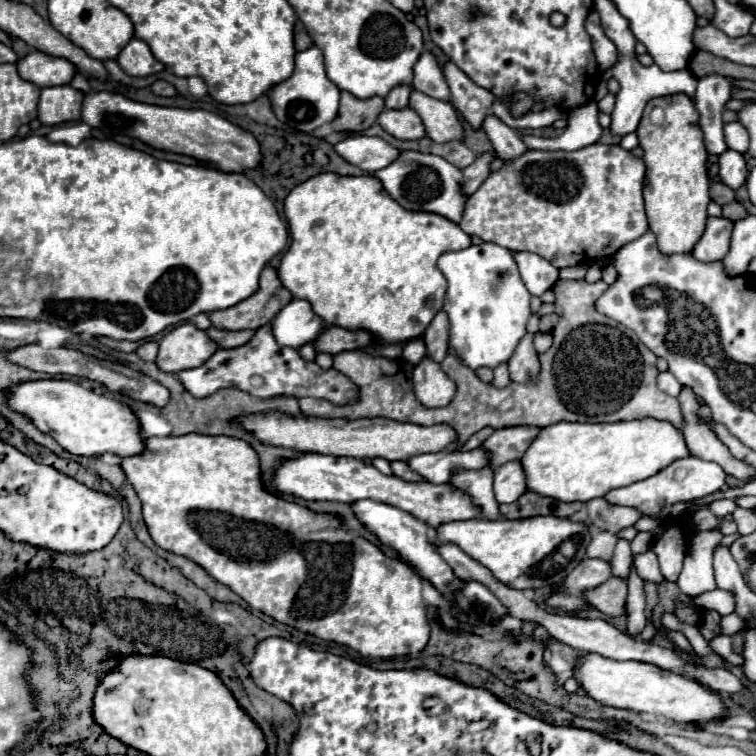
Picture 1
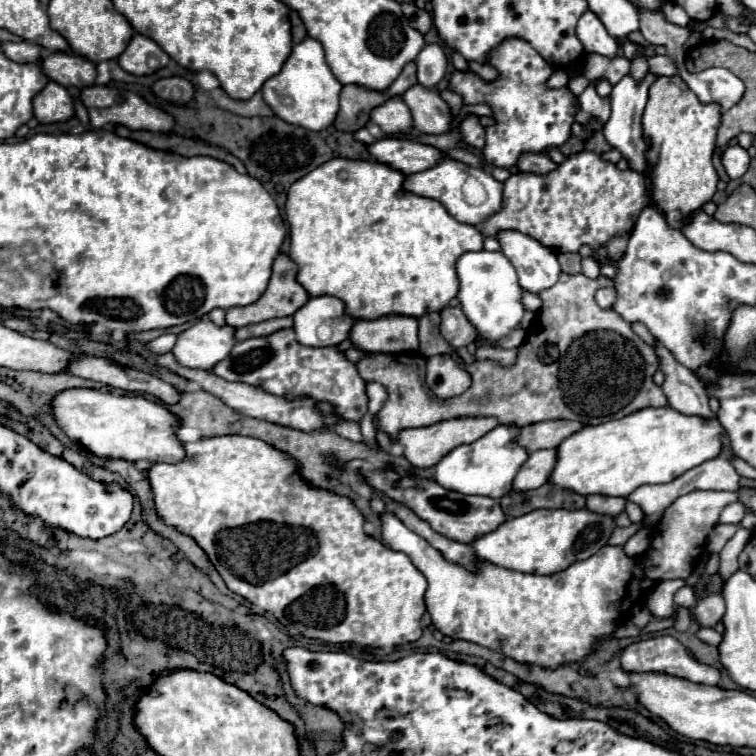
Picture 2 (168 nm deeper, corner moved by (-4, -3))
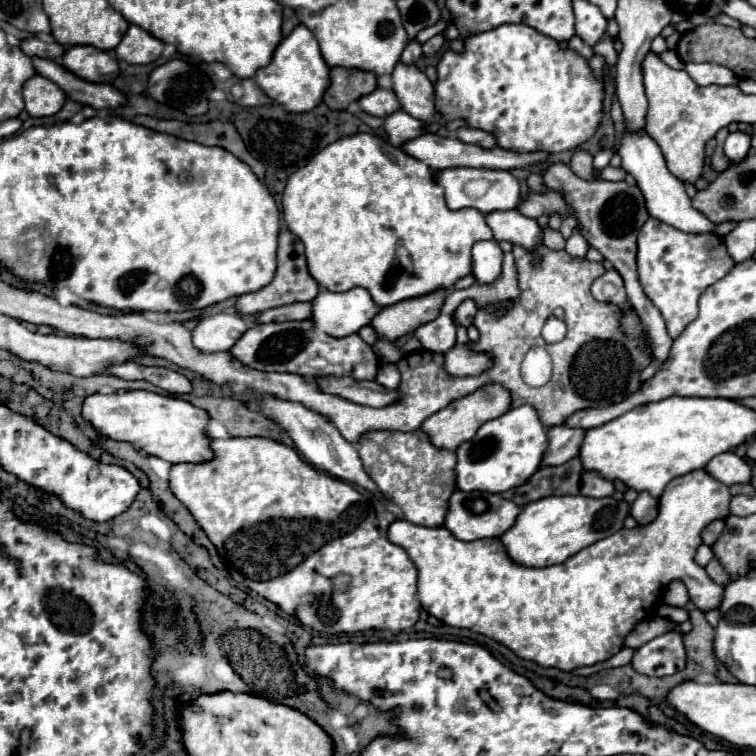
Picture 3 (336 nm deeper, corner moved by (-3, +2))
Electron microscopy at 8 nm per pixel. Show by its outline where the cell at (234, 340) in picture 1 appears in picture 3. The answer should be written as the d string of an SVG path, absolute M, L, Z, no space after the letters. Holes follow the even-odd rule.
M293 302L279 308L271 308L259 314L257 324L263 322L285 322L285 320L307 320L311 318L311 302Z

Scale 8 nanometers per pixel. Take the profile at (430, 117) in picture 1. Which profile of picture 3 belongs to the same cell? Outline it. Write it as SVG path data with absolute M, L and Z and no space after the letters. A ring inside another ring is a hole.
M399 62L391 74L393 92L401 102L401 108L419 120L435 118L435 90L431 80L415 64Z

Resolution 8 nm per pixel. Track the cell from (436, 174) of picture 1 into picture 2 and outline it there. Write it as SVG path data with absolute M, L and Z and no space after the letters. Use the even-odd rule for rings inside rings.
M442 159L440 163L436 163L434 167L430 169L424 169L424 171L418 171L418 173L412 173L412 175L406 175L404 177L404 183L402 183L402 189L404 191L410 191L414 195L420 195L420 197L428 197L428 199L434 199L438 203L444 205L444 209L460 223L466 223L466 225L478 225L482 219L486 219L486 215L492 215L494 211L498 211L500 207L500 201L502 201L502 183L498 183L496 179L492 179L490 173L486 173L484 169L478 169L478 167L470 167L470 165L464 165L464 163L458 163L454 159ZM468 175L476 177L486 193L488 193L488 199L480 205L468 205L466 199L464 199L464 193L462 193L462 185L464 181L468 179Z

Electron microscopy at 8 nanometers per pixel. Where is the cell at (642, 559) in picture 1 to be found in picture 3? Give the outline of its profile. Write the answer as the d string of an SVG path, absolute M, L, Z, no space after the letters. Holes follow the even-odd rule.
M673 580L667 590L665 590L665 598L663 598L665 604L669 606L677 606L677 608L685 608L685 604L689 602L689 594L687 594L687 588L683 582L679 580Z

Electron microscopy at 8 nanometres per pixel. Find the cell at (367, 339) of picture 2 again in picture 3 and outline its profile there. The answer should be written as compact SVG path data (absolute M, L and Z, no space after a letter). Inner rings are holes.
M439 288L425 296L409 298L409 300L401 300L397 304L385 306L373 318L371 326L377 330L381 338L399 340L401 336L415 332L417 326L435 320L441 312L445 298L447 298L447 290Z

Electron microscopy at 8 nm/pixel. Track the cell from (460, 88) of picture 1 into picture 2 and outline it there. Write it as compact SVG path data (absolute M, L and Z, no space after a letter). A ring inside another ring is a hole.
M466 115L466 119L462 121L462 137L468 145L476 147L476 149L482 149L484 147L484 137L486 137L486 131L484 127L480 125L480 117L478 115Z

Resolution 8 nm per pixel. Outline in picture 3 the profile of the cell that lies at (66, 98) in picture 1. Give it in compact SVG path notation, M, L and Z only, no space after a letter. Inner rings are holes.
M33 76L23 84L23 100L29 116L51 116L61 110L65 94L55 82L43 76Z

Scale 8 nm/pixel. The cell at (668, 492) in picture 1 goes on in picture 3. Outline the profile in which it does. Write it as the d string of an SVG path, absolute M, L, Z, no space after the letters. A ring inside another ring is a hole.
M723 452L715 456L705 470L709 470L709 474L713 474L713 478L725 486L751 482L751 464L745 458L739 458L735 452Z

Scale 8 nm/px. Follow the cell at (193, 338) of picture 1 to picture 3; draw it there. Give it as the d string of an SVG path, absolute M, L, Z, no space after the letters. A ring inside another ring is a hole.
M219 312L215 316L207 316L199 320L193 330L193 344L201 352L223 352L231 350L231 346L245 334L249 324L233 312Z

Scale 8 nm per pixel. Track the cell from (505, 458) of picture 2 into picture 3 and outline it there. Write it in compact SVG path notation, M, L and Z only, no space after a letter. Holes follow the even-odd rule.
M519 406L519 408L511 408L509 412L505 412L503 416L485 422L479 432L475 434L475 438L471 438L471 442L463 442L457 448L457 488L463 492L491 492L491 494L501 494L509 488L517 488L521 484L525 484L541 466L543 454L547 450L549 442L547 442L547 428L543 426L537 408L535 406Z

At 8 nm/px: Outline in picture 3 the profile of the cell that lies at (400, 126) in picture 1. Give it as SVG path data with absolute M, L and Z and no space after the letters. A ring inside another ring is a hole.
M375 88L371 94L365 94L357 100L357 104L373 116L389 116L393 112L397 112L401 108L401 104L397 102L397 96L393 94L393 90L383 90L383 88Z

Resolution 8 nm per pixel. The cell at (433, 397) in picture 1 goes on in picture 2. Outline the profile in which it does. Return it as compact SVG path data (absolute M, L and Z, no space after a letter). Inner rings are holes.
M434 355L426 363L426 385L438 399L462 395L470 387L470 375L462 371L450 355Z

